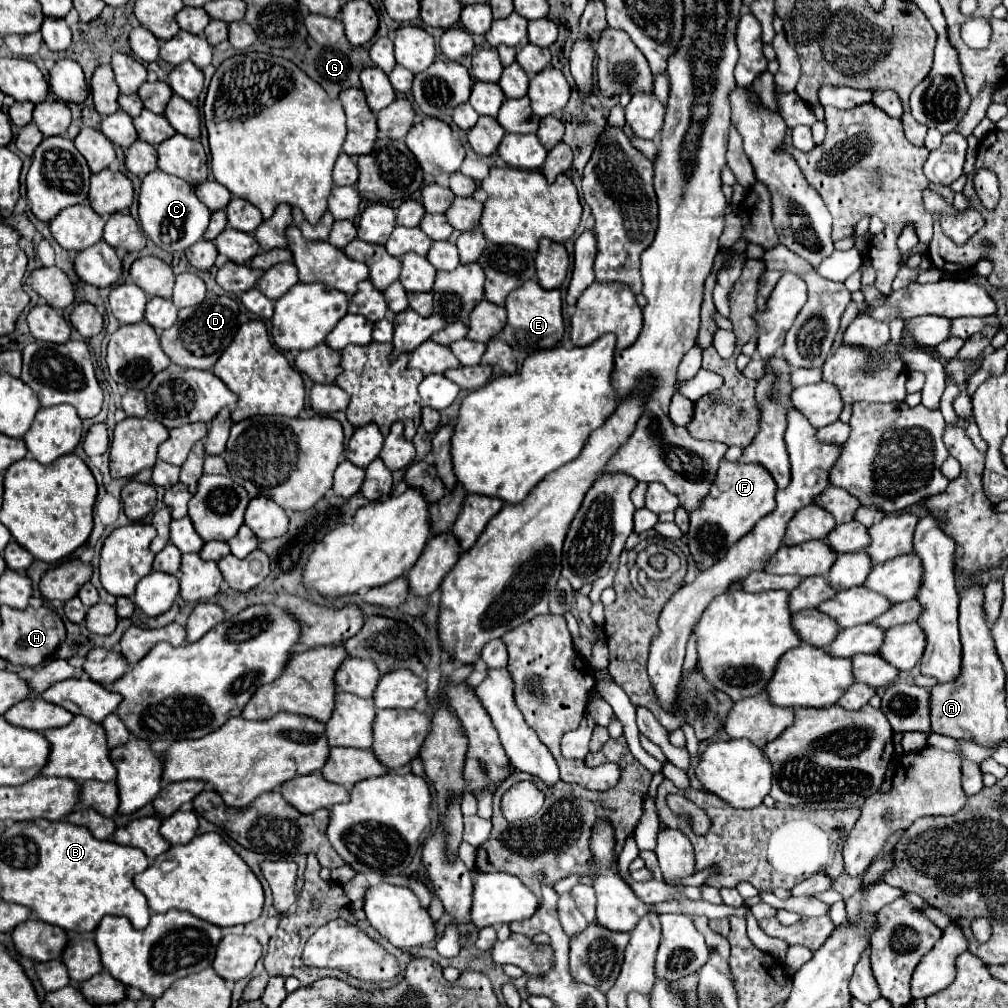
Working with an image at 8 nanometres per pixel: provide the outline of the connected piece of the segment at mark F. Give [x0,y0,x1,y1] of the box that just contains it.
[687,461,777,571]

